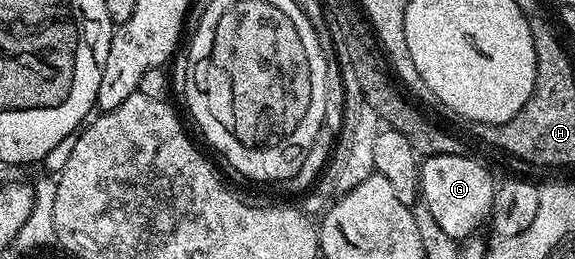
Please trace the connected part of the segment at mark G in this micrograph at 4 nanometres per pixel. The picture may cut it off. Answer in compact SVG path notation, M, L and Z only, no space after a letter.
M430 155L421 164L420 198L431 211L435 222L456 241L464 241L481 227L481 222L490 218L493 210L495 182L489 171L477 159L463 155Z

